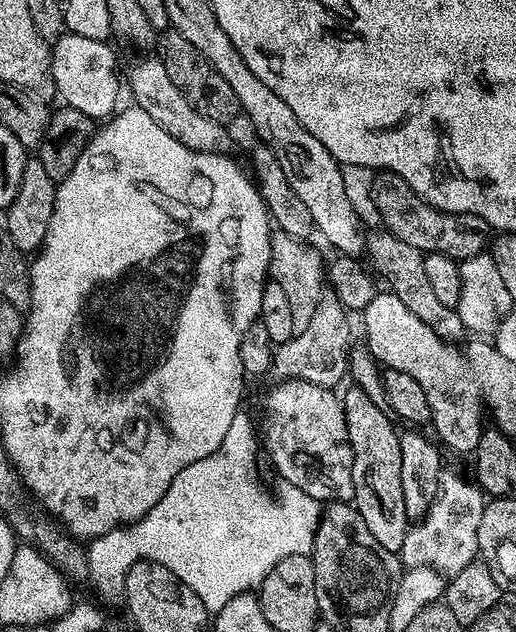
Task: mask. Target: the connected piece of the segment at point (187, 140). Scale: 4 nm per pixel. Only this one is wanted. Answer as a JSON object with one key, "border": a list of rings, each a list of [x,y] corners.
{"border":[[[159,56],[144,57],[136,61],[126,73],[126,89],[132,92],[135,108],[146,111],[156,123],[172,138],[178,139],[186,147],[200,153],[212,153],[225,150],[228,146],[228,129],[217,123],[216,120],[207,119],[204,115],[194,111],[192,104],[174,87],[170,75],[166,75],[166,67]]]}

